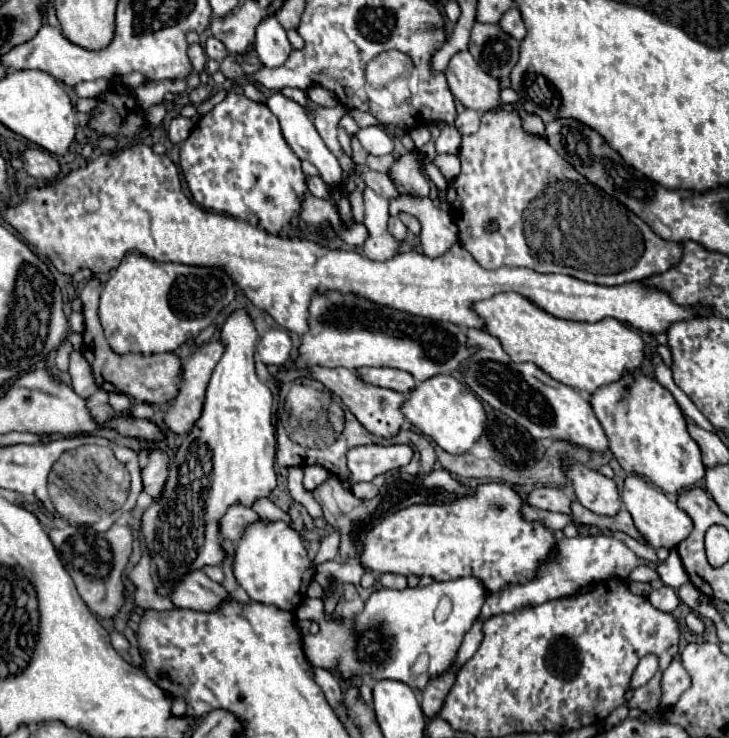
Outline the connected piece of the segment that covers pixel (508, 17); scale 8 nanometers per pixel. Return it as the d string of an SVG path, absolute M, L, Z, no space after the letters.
M510 7L510 9L502 15L500 27L502 27L508 35L516 37L516 41L522 41L522 39L526 37L526 27L524 27L522 13L518 11L518 7Z

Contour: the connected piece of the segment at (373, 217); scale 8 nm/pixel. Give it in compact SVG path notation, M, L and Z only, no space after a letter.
M364 189L364 225L368 239L364 241L364 255L372 261L388 261L400 253L400 241L388 231L388 199Z

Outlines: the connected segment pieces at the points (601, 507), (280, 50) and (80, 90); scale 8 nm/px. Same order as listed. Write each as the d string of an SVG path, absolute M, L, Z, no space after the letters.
M584 465L566 467L566 477L570 479L578 501L594 515L614 517L620 513L622 501L612 479L606 479L598 471Z
M274 15L266 17L256 27L254 49L258 53L258 59L266 67L278 67L288 59L288 55L292 51L292 45L286 39L286 31L282 29L282 25L278 23L278 19Z
M104 79L104 81L90 81L90 83L78 83L78 85L74 85L74 93L78 97L96 97L108 85L110 85L108 79Z

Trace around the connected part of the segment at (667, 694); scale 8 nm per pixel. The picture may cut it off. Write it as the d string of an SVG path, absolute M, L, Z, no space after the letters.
M674 659L662 675L662 691L664 691L662 707L674 705L688 687L690 687L688 671L684 669L684 665L678 659Z

